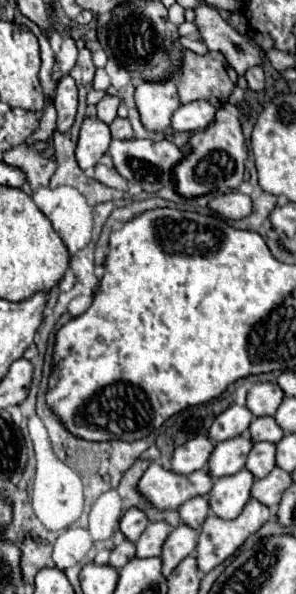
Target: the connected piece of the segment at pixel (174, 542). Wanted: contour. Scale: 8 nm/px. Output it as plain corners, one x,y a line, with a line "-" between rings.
186,524
176,526
170,536
164,542
162,548
162,572
168,576
186,556
194,554
194,548
198,544
198,530
186,528

